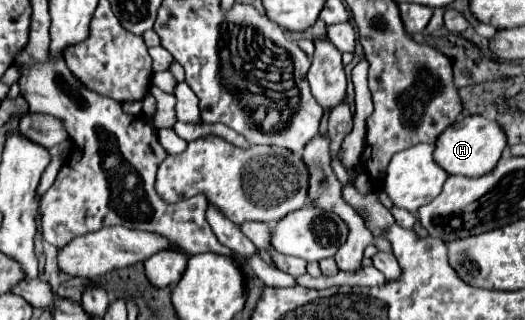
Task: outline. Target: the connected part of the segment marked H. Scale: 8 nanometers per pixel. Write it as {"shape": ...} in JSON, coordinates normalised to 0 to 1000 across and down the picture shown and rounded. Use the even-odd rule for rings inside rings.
{"shape":[[[891,359],[872,372],[865,391],[857,391],[834,434],[827,466],[830,509],[853,541],[853,547],[884,547],[884,553],[918,553],[933,541],[945,509],[956,491],[956,472],[964,459],[964,422],[949,397],[949,384],[918,366],[918,359]]]}

